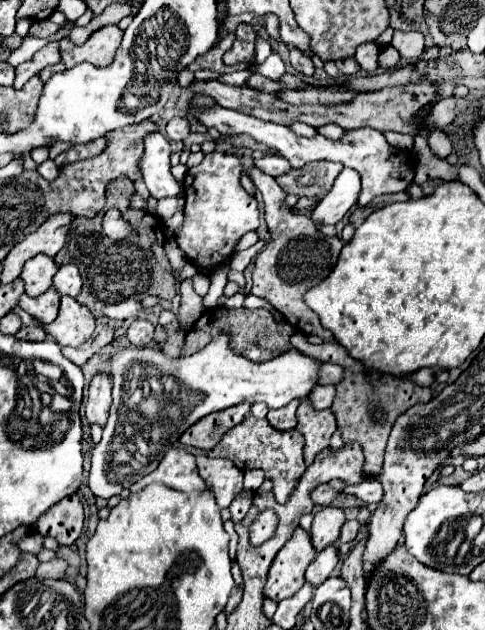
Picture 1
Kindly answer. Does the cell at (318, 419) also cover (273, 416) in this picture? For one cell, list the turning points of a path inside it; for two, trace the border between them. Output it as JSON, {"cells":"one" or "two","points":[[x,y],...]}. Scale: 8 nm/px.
{"cells":"two","points":[[296,428],[298,424],[296,411],[298,410],[300,401]]}

